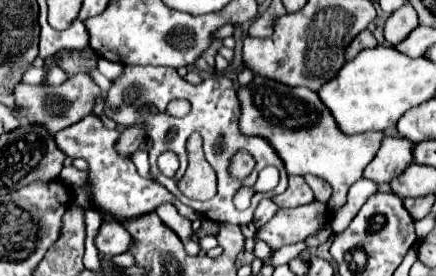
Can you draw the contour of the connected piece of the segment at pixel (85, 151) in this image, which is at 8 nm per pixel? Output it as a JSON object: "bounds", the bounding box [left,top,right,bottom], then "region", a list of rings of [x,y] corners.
{"bounds":[55,114,195,222],"region":[[[87,114],[81,122],[59,130],[55,134],[57,146],[71,158],[85,158],[89,162],[89,182],[93,182],[93,188],[87,188],[89,200],[93,204],[93,210],[101,214],[103,220],[115,220],[115,222],[125,222],[133,220],[145,214],[155,212],[161,204],[173,204],[179,214],[187,220],[195,220],[195,210],[181,204],[169,190],[165,190],[161,184],[139,176],[133,160],[129,156],[121,156],[115,150],[115,144],[119,140],[121,132],[115,128],[107,128],[97,114]]]}

